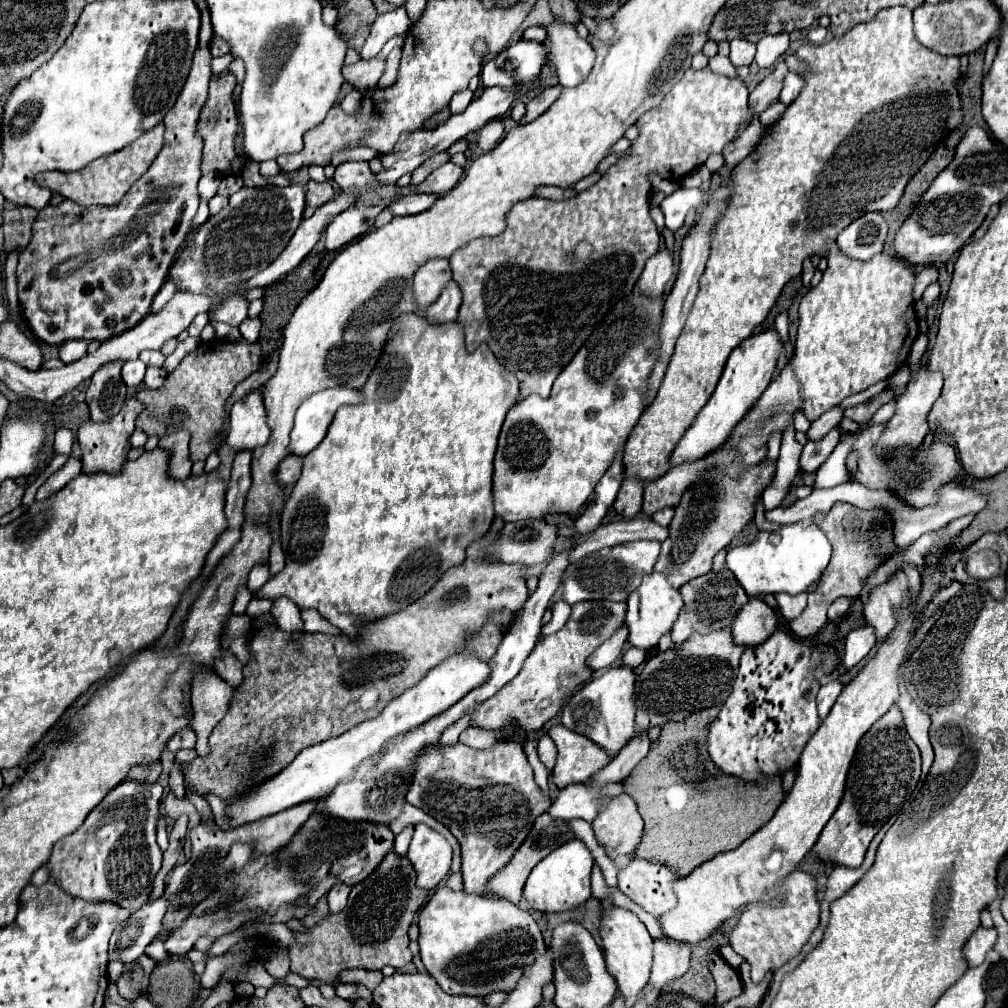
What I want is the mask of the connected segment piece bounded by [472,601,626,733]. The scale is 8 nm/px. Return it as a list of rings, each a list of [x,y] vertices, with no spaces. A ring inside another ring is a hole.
[[[588,601],[576,603],[572,607],[572,615],[566,625],[548,637],[542,637],[528,661],[524,661],[520,673],[504,685],[494,697],[480,703],[472,715],[472,727],[480,729],[502,729],[504,725],[518,725],[526,733],[540,731],[544,723],[554,719],[562,707],[566,705],[566,697],[572,697],[580,685],[584,685],[592,677],[592,669],[588,669],[588,655],[602,645],[620,625],[624,625],[626,603],[608,603],[608,601]]]

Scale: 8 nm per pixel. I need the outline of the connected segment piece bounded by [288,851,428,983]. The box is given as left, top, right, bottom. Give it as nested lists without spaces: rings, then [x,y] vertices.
[[[394,851],[388,853],[388,857],[380,863],[376,873],[372,873],[366,881],[352,887],[348,905],[344,913],[328,915],[322,923],[318,923],[314,929],[308,929],[306,933],[296,933],[294,945],[290,951],[290,969],[306,979],[316,981],[330,981],[338,983],[338,975],[342,971],[350,969],[370,969],[380,971],[384,965],[392,965],[396,969],[406,967],[412,961],[410,951],[410,939],[408,939],[408,927],[416,915],[416,911],[428,901],[428,891],[416,887],[416,873],[412,869],[412,863],[406,857],[398,857]]]

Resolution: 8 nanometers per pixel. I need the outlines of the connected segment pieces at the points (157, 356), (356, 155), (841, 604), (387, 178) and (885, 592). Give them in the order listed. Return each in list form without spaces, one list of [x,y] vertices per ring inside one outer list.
[[[144,350],[144,353],[140,353],[140,359],[146,365],[154,365],[154,367],[162,367],[164,363],[164,355],[159,350]]]
[[[358,145],[358,147],[350,147],[350,149],[342,149],[340,153],[336,151],[334,155],[332,155],[332,165],[334,167],[338,167],[340,163],[344,163],[344,161],[370,161],[370,159],[374,159],[374,157],[378,157],[380,153],[376,151],[376,149],[370,149],[370,147],[362,147],[362,145]]]
[[[840,597],[840,599],[836,599],[836,601],[830,605],[830,609],[828,609],[828,619],[830,619],[830,621],[840,619],[842,615],[846,615],[848,607],[850,607],[850,599],[848,599],[848,597]]]
[[[534,77],[534,79],[530,79],[530,81],[520,81],[520,83],[516,83],[516,85],[508,87],[508,89],[488,87],[480,99],[474,99],[462,113],[452,115],[448,121],[440,123],[436,129],[418,129],[418,131],[414,131],[414,133],[404,133],[404,135],[398,139],[398,143],[394,145],[394,149],[392,149],[390,153],[384,153],[384,155],[380,157],[384,169],[382,169],[380,173],[374,173],[376,183],[378,183],[378,185],[396,185],[396,181],[398,181],[402,175],[412,173],[416,167],[420,167],[422,161],[426,161],[428,157],[432,157],[432,155],[436,155],[436,153],[440,153],[440,151],[446,151],[454,141],[466,137],[466,135],[472,133],[472,131],[482,129],[486,123],[490,123],[490,121],[494,121],[494,119],[498,119],[498,117],[502,117],[506,111],[512,109],[514,101],[518,101],[520,97],[528,97],[528,95],[530,95],[532,91],[536,91],[538,87],[540,87],[540,77]]]
[[[902,565],[882,585],[870,591],[870,599],[864,605],[864,617],[874,627],[876,639],[884,639],[896,625],[894,607],[910,601],[920,591],[920,569],[916,565]]]

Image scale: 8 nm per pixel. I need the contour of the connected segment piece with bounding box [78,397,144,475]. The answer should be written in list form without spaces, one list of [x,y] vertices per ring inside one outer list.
[[[132,397],[126,401],[124,409],[116,417],[104,421],[104,423],[88,421],[78,429],[78,441],[82,447],[82,471],[84,473],[98,473],[98,471],[106,471],[112,475],[120,473],[120,463],[124,465],[128,451],[130,451],[130,435],[134,431],[134,421],[142,413],[142,409],[144,409],[144,405]]]

